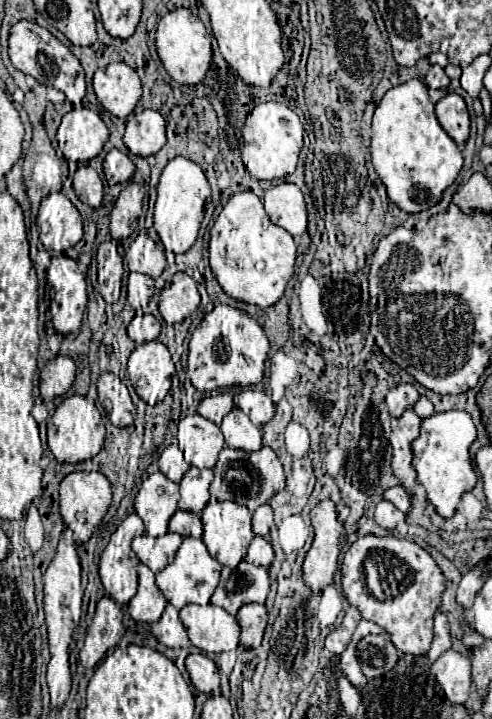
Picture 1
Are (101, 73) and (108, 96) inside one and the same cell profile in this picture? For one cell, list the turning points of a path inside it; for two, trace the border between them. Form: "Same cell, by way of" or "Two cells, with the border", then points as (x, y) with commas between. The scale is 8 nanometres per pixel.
Same cell, by way of (105, 79)

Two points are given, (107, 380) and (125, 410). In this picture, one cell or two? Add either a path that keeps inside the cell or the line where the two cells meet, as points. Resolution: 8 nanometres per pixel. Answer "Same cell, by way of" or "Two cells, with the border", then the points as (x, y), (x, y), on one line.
Same cell, by way of (108, 392)

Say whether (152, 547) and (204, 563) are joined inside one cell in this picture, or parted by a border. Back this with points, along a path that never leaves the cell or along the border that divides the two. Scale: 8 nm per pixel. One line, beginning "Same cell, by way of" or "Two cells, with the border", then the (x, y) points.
Two cells, with the border (155, 575), (164, 570), (170, 562), (174, 561), (176, 552), (178, 552), (178, 548), (182, 545), (183, 538)

